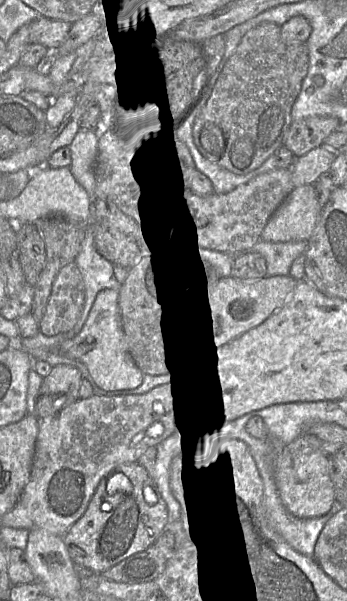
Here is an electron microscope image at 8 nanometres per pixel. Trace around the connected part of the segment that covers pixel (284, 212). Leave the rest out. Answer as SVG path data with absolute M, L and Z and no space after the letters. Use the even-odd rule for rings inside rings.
M313 185L295 188L277 208L264 227L261 239L281 243L308 241L319 221L322 207Z

